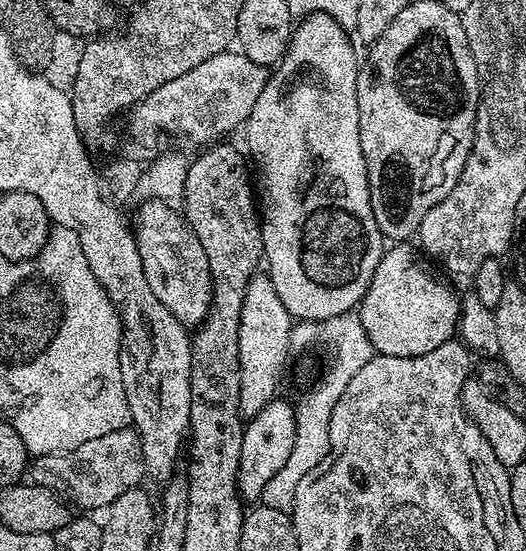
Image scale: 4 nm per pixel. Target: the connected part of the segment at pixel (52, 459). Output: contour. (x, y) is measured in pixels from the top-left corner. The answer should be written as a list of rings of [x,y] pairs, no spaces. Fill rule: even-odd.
[[[134,429],[114,430],[81,444],[76,450],[38,455],[30,463],[29,478],[34,485],[49,488],[72,507],[80,506],[83,509],[80,511],[102,511],[111,506],[117,496],[136,489],[142,483],[139,481],[145,478],[143,445]]]

